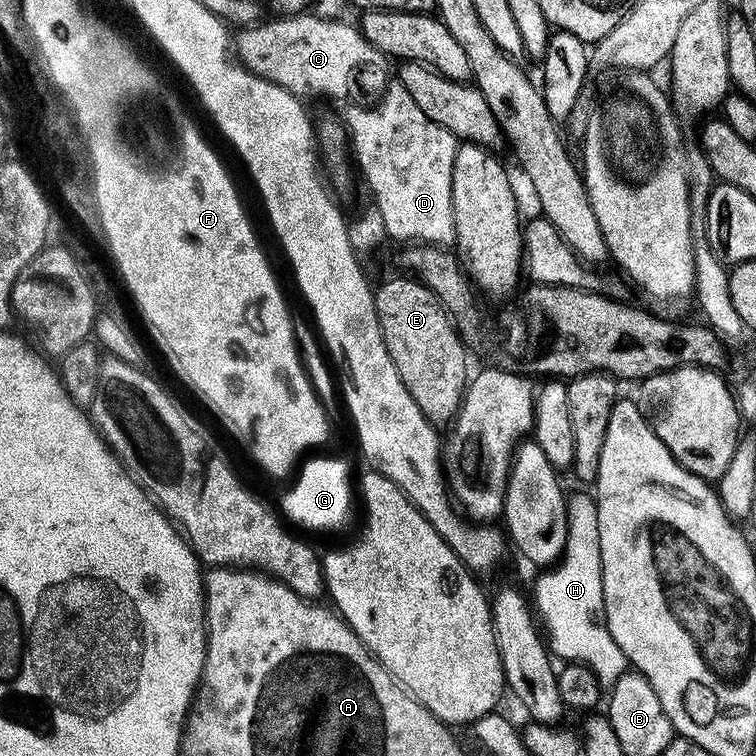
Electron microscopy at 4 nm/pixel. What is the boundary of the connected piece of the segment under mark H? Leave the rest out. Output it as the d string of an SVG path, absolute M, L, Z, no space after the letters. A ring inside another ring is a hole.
M580 494L569 501L567 544L559 562L538 577L534 586L534 608L546 633L546 644L553 657L589 668L601 685L610 686L629 667L604 617L602 594L601 538L595 497ZM536 598L536 600L535 600ZM560 620L560 628L556 625ZM548 631L548 632L547 632Z

